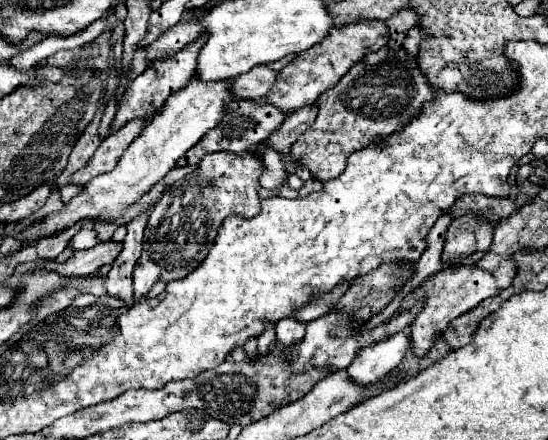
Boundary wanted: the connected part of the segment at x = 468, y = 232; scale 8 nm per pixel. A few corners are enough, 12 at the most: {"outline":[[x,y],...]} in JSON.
{"outline":[[467,212],[447,230],[441,256],[451,266],[491,246],[491,226]]}

